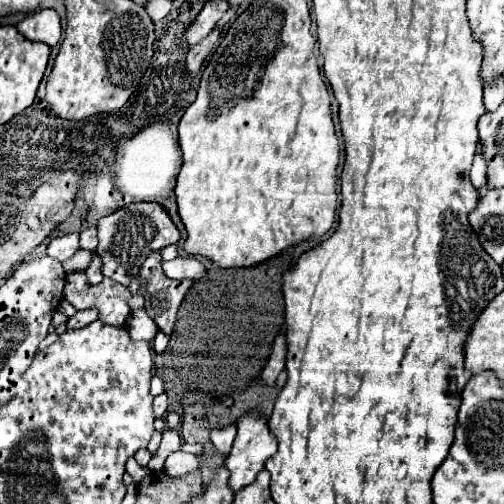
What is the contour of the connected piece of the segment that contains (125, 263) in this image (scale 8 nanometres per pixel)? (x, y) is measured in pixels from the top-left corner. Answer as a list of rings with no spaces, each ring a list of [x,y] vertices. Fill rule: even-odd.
[[[131,203],[119,211],[115,211],[113,215],[103,217],[97,223],[97,231],[99,231],[99,245],[95,249],[95,253],[101,257],[103,261],[103,275],[129,287],[129,283],[139,277],[139,269],[143,265],[143,261],[149,257],[149,253],[153,251],[161,251],[167,245],[173,245],[179,241],[179,231],[173,225],[171,217],[165,213],[165,209],[157,203]]]

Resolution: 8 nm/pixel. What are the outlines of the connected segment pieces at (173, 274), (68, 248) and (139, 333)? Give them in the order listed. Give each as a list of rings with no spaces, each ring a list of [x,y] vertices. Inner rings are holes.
[[[179,255],[171,261],[163,263],[163,271],[169,279],[201,279],[205,275],[205,267],[199,259],[189,255]]]
[[[69,233],[63,237],[51,239],[51,243],[47,245],[47,255],[55,261],[63,261],[75,255],[77,249],[79,249],[79,233]]]
[[[143,309],[131,311],[125,327],[127,327],[129,335],[131,335],[135,341],[153,341],[155,333],[157,333],[157,329],[153,327],[153,319],[149,319]]]

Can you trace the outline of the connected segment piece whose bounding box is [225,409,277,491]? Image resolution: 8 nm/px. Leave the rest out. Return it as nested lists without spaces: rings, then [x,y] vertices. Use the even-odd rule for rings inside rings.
[[[257,409],[241,415],[233,449],[225,459],[225,465],[231,471],[231,489],[239,491],[253,483],[257,473],[265,467],[265,461],[273,457],[275,451],[277,439],[271,435],[267,419]]]

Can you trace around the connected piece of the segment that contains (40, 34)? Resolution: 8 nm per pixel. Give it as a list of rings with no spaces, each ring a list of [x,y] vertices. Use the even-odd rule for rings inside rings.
[[[41,9],[37,13],[27,15],[19,25],[17,25],[19,33],[25,35],[25,39],[29,41],[41,41],[49,47],[57,45],[59,37],[61,37],[61,23],[59,23],[59,15],[53,9]]]

